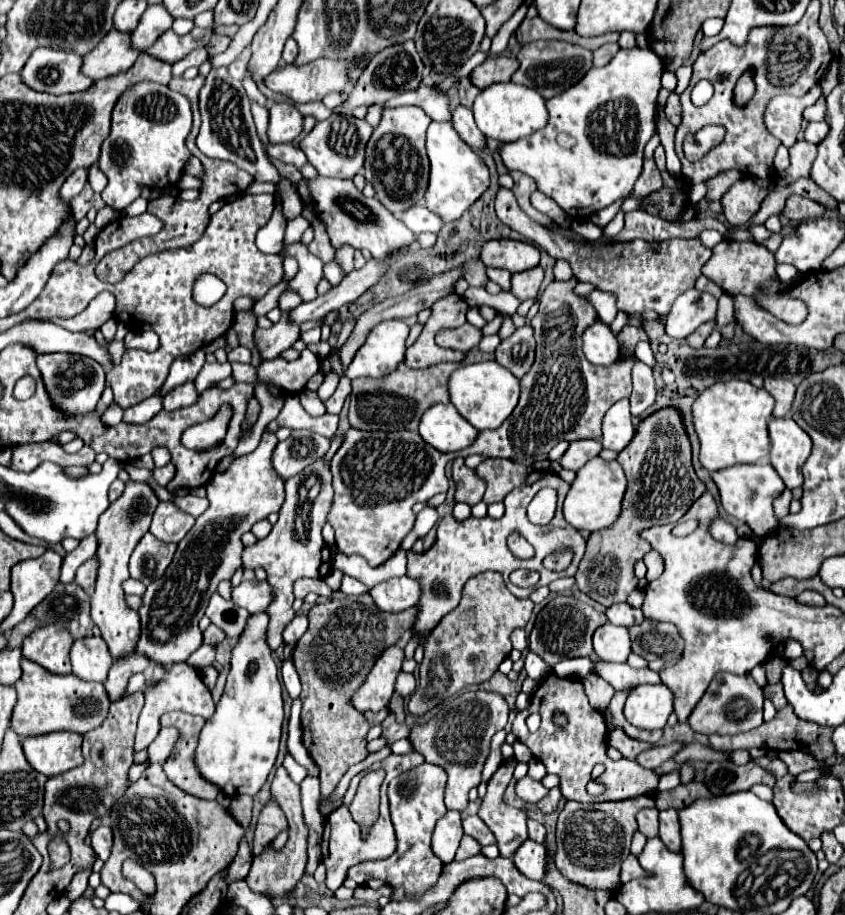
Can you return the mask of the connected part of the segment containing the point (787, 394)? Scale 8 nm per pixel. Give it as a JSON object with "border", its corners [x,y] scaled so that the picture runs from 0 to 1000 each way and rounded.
{"border":[[[908,413],[905,415],[905,426],[917,435],[917,446],[915,455],[927,457],[934,452],[938,435],[941,435],[941,422],[934,415],[920,415],[920,413]]]}

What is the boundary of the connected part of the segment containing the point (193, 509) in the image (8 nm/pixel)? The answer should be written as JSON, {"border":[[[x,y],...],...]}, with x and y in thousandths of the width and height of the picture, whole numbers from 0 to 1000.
{"border":[[[221,540],[217,544],[207,544],[207,553],[214,555],[217,560],[226,562],[226,564],[236,564],[243,560],[243,555],[247,553],[247,546],[245,544],[238,544],[238,542],[228,542],[228,540]]]}

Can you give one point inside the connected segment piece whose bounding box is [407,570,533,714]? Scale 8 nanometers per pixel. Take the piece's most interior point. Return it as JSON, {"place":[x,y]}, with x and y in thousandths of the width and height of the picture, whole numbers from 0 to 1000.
{"place":[554,705]}

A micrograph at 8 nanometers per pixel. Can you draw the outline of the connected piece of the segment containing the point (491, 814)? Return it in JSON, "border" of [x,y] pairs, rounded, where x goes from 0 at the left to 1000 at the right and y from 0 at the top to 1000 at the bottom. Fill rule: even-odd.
{"border":[[[609,828],[593,833],[591,842],[576,857],[576,870],[572,872],[567,883],[567,894],[586,911],[591,931],[598,938],[605,938],[609,927],[614,927],[614,922],[624,918],[624,890],[595,877],[595,867],[607,849],[609,837]]]}

